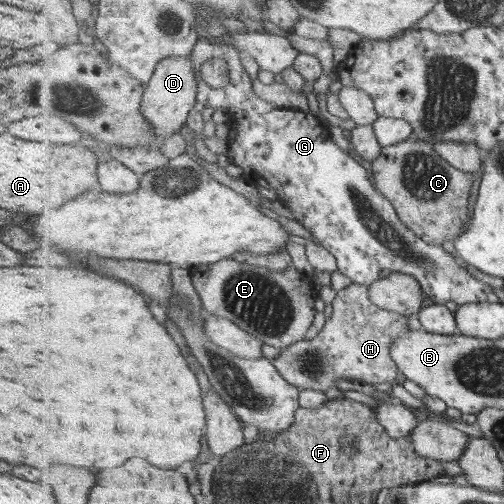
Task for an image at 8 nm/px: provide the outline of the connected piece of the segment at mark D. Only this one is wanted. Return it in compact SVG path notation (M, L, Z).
M190 55L187 57L170 57L159 62L151 81L145 86L141 112L149 120L149 124L155 130L155 136L166 139L171 134L179 133L183 124L187 122L187 116L198 103L197 98L197 69L193 68Z

